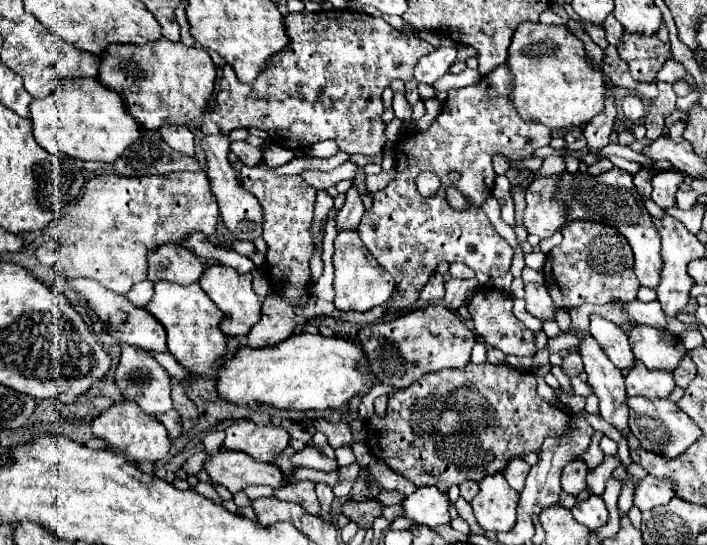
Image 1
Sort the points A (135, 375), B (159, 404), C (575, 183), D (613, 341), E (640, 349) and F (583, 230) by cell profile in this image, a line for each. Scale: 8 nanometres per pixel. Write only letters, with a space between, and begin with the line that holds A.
A B
C
D
E
F

